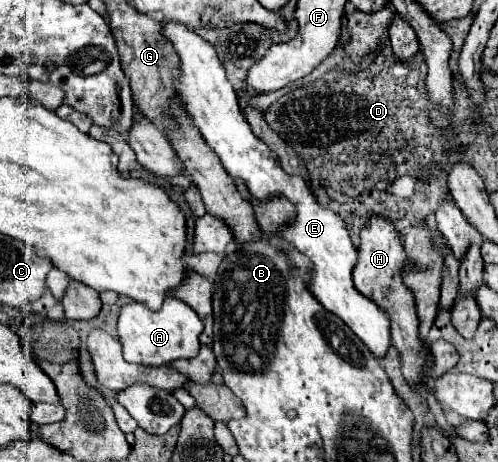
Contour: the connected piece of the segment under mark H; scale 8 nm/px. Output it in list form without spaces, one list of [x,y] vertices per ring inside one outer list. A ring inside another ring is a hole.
[[[372,217],[370,225],[360,231],[360,249],[358,263],[354,267],[354,287],[368,299],[384,309],[390,317],[392,343],[402,355],[402,373],[408,383],[418,381],[424,373],[424,365],[430,361],[426,357],[424,345],[418,341],[418,317],[414,307],[414,297],[408,287],[402,283],[400,269],[406,265],[406,253],[402,247],[400,235],[394,231],[394,225],[384,217]]]

